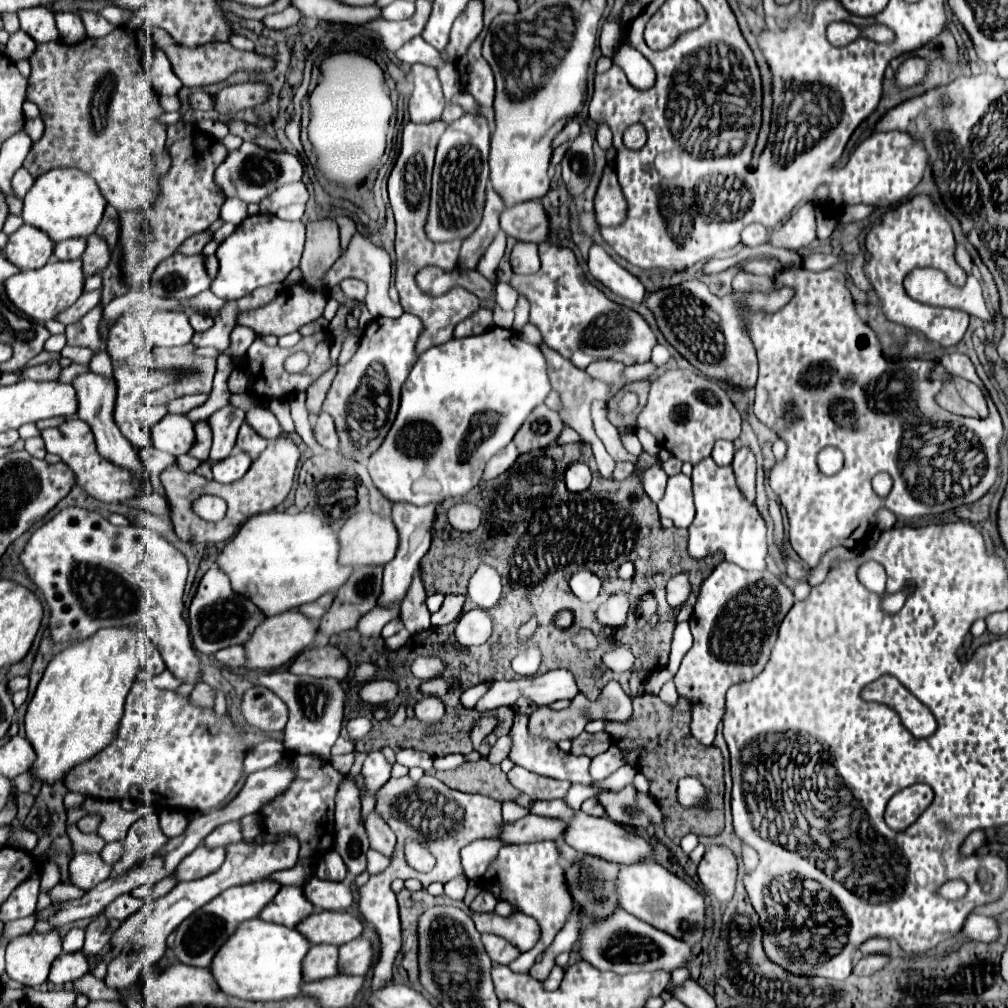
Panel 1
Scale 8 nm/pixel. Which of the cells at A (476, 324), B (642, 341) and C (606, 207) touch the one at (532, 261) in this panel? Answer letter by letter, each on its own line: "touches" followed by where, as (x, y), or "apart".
A: apart
B: touches (536, 271)
C: apart

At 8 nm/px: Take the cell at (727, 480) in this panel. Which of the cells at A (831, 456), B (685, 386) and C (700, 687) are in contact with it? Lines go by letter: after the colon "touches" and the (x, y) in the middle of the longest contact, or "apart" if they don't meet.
A: apart
B: touches (701, 460)
C: touches (743, 568)

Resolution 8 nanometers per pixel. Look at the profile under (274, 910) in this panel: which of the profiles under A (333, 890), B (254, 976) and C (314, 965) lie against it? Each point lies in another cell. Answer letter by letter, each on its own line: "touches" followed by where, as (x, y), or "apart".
A: touches (307, 899)
B: touches (276, 923)
C: apart

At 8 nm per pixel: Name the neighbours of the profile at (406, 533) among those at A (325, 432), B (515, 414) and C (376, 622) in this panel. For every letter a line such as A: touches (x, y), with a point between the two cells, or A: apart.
A: apart
B: touches (414, 503)
C: touches (389, 604)

